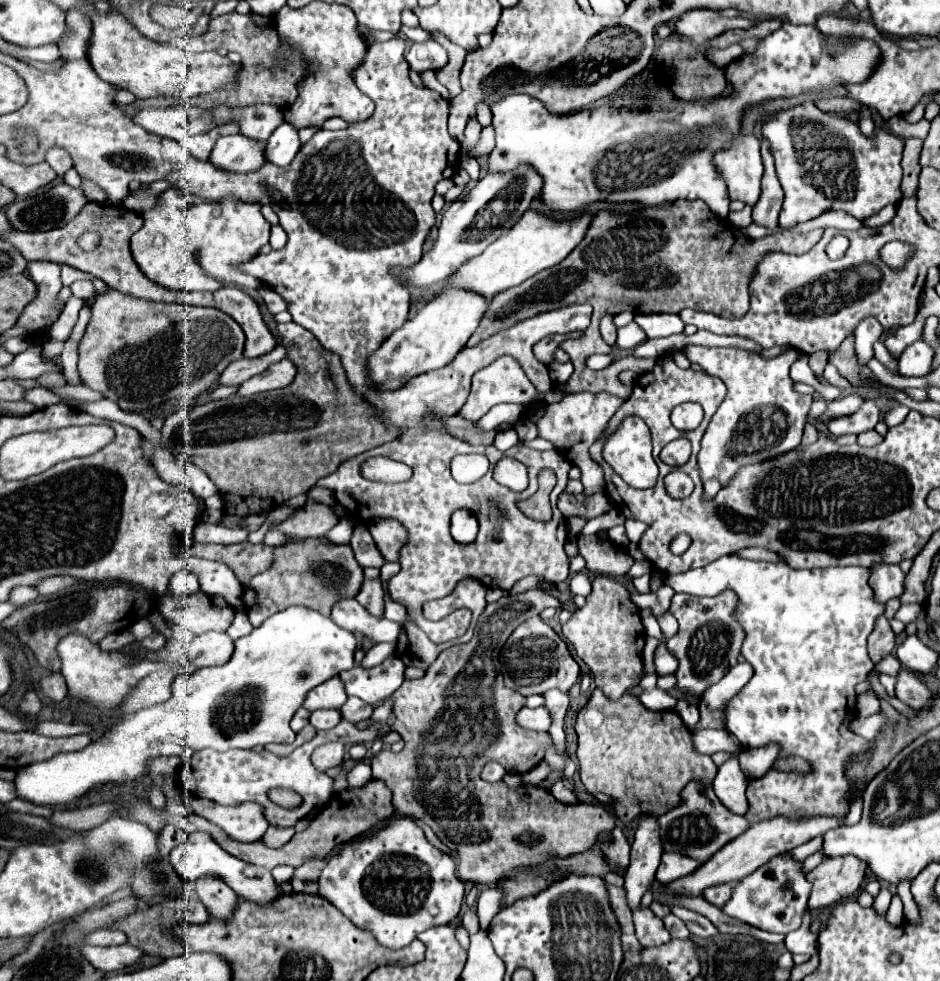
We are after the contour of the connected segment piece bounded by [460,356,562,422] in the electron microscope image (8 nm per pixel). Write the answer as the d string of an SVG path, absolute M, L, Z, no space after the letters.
M500 356L490 366L482 368L480 372L474 374L474 378L472 378L472 390L470 390L470 396L468 396L466 404L464 404L464 408L460 410L460 416L466 418L466 420L472 420L472 422L478 422L492 406L502 404L502 402L518 402L518 404L530 406L534 402L552 404L552 402L556 402L560 398L562 398L562 392L556 390L556 388L552 388L548 392L536 390L532 386L532 382L526 378L524 370L520 368L520 364L516 360L512 360L510 356Z

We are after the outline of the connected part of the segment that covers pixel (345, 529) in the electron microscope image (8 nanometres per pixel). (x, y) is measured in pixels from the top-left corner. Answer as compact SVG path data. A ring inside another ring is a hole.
M342 518L324 538L328 538L328 540L334 542L334 544L346 544L346 542L350 542L353 529L354 526L352 526L352 522L348 522L346 518Z

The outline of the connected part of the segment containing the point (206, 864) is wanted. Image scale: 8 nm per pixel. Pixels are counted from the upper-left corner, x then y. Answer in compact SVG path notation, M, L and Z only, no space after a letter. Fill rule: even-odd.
M194 832L194 834L190 834L184 844L176 846L170 852L168 862L190 884L194 884L202 876L216 876L216 878L224 880L236 892L236 896L240 896L240 898L244 898L248 902L254 902L258 906L272 904L274 900L278 900L282 896L276 880L270 874L270 870L254 866L254 864L244 864L244 860L236 860L234 856L228 856L228 852L224 852L206 832Z

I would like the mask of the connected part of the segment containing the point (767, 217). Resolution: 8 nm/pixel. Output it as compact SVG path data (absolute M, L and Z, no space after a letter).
M762 138L762 162L764 162L764 176L762 176L762 194L752 210L752 218L756 224L766 228L778 226L778 212L784 200L782 186L778 182L776 170L774 170L774 158L770 154L770 144L766 138Z

